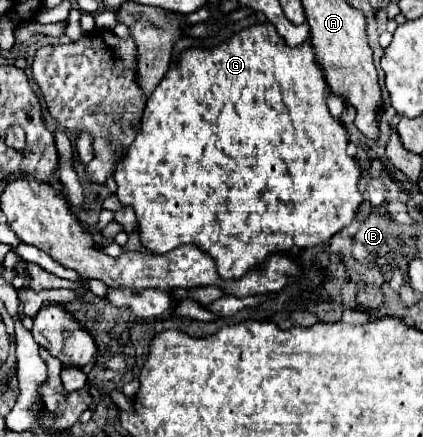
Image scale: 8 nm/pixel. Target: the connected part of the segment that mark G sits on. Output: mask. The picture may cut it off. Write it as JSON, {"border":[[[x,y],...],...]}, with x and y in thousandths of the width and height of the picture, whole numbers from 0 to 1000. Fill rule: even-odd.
{"border":[[[638,50],[567,69],[501,114],[454,110],[430,119],[426,142],[402,151],[392,174],[378,183],[378,192],[350,224],[331,275],[331,297],[303,339],[303,357],[270,394],[270,412],[279,421],[279,435],[274,435],[279,458],[293,471],[312,471],[322,481],[331,554],[364,581],[392,581],[430,558],[459,558],[506,590],[515,632],[525,641],[563,641],[586,618],[610,609],[610,600],[624,600],[638,581],[681,577],[686,563],[738,568],[738,563],[771,558],[794,531],[804,531],[837,503],[861,449],[856,439],[846,439],[851,384],[842,366],[823,362],[818,352],[818,334],[823,334],[818,293],[780,265],[766,220],[771,220],[771,183],[766,183],[761,156],[747,146],[738,105],[719,96],[709,105],[686,110],[681,101],[671,101],[671,92],[648,69],[648,59],[638,59]]]}

